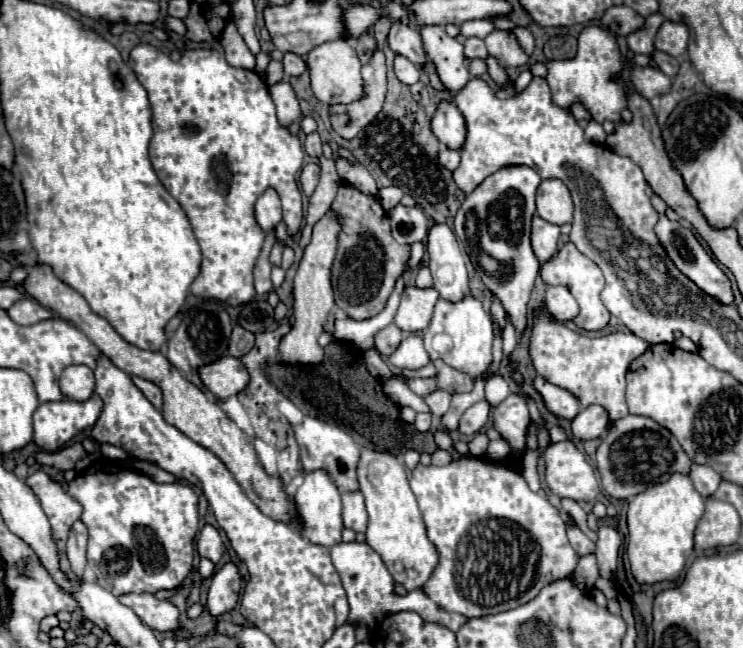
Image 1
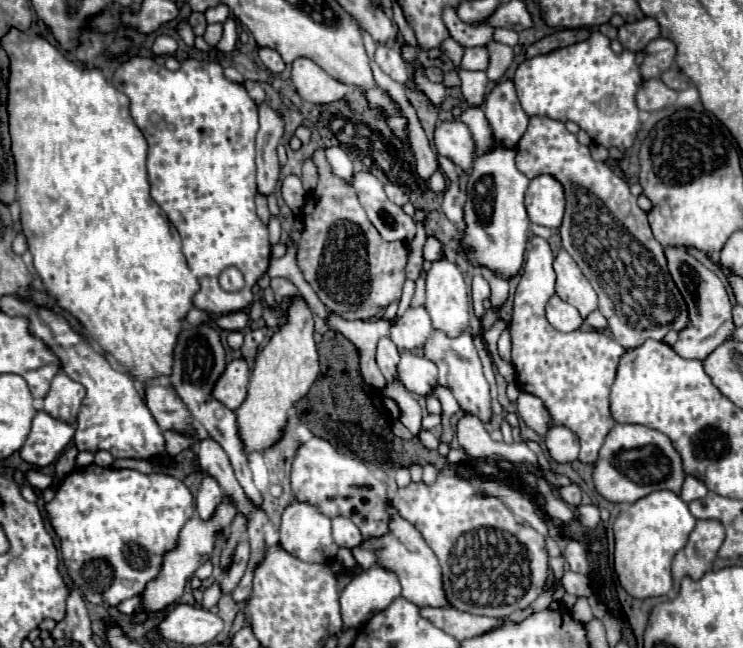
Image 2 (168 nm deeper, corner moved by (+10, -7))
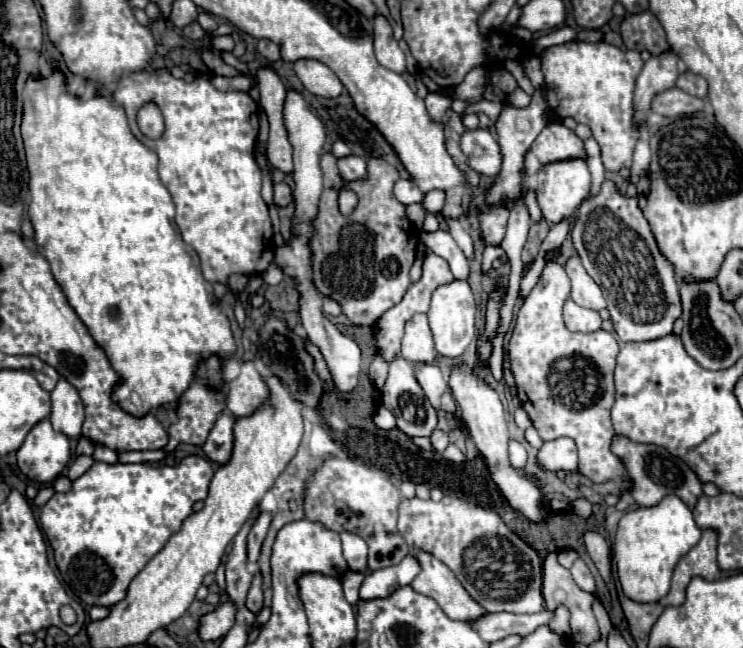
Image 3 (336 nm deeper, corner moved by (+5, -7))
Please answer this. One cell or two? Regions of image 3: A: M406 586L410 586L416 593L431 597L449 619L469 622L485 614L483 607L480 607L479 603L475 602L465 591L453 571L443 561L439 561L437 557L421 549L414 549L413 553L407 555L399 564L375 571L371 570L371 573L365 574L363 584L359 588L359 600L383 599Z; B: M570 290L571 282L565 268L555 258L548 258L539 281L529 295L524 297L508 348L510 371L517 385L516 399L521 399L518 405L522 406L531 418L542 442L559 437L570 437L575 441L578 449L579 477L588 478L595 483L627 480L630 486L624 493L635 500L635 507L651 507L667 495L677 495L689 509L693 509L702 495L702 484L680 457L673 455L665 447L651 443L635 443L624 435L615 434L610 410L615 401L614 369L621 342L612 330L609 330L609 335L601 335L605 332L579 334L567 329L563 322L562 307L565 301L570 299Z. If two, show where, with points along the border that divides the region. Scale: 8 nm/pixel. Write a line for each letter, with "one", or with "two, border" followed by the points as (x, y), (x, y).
A: two, border (413, 553), (414, 558), (418, 562), (419, 571), (411, 579), (410, 585)
B: two, border (616, 434), (611, 439), (610, 451), (625, 469), (623, 478)

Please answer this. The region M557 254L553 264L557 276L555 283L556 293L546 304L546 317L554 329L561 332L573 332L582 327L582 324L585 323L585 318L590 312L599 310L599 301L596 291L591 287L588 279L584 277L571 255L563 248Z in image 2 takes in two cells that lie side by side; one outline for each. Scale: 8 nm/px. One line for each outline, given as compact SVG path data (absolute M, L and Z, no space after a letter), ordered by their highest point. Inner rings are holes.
M561 248L557 254L553 264L557 276L555 295L576 307L580 315L586 318L590 312L599 310L597 293L565 249Z
M553 295L545 307L546 317L554 329L561 332L573 332L579 330L585 323L585 318L580 315L578 309Z

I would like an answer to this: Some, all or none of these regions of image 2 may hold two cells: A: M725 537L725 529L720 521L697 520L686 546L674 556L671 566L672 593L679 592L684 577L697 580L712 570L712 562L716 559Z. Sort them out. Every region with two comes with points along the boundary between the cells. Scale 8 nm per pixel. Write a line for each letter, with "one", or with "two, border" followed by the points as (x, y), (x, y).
A: one

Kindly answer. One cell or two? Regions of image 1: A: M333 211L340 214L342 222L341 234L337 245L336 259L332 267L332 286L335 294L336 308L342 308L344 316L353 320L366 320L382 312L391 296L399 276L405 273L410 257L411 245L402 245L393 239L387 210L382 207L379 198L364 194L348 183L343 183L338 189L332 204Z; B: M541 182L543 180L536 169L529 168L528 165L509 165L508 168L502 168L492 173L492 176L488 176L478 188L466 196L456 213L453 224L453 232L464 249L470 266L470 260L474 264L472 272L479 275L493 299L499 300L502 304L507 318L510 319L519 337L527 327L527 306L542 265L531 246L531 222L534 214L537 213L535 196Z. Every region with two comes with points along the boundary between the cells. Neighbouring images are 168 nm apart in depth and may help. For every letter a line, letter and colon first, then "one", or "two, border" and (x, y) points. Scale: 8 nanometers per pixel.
A: one
B: one

